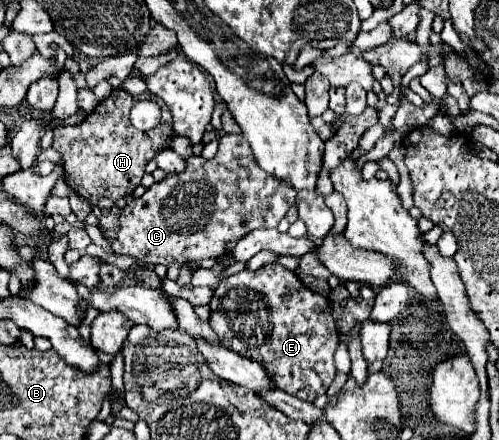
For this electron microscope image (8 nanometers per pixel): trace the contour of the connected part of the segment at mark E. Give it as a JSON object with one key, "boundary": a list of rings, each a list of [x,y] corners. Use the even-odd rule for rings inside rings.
{"boundary":[[[271,264],[271,266],[259,268],[255,272],[243,270],[239,274],[223,278],[221,284],[215,288],[209,308],[211,308],[209,324],[217,332],[221,342],[229,350],[265,366],[265,370],[269,372],[269,376],[281,390],[297,396],[299,400],[307,400],[307,402],[313,402],[317,396],[327,392],[327,388],[331,386],[335,372],[337,372],[333,354],[339,344],[339,332],[337,332],[335,320],[331,316],[329,300],[325,296],[305,288],[293,272],[289,272],[281,264]]]}

